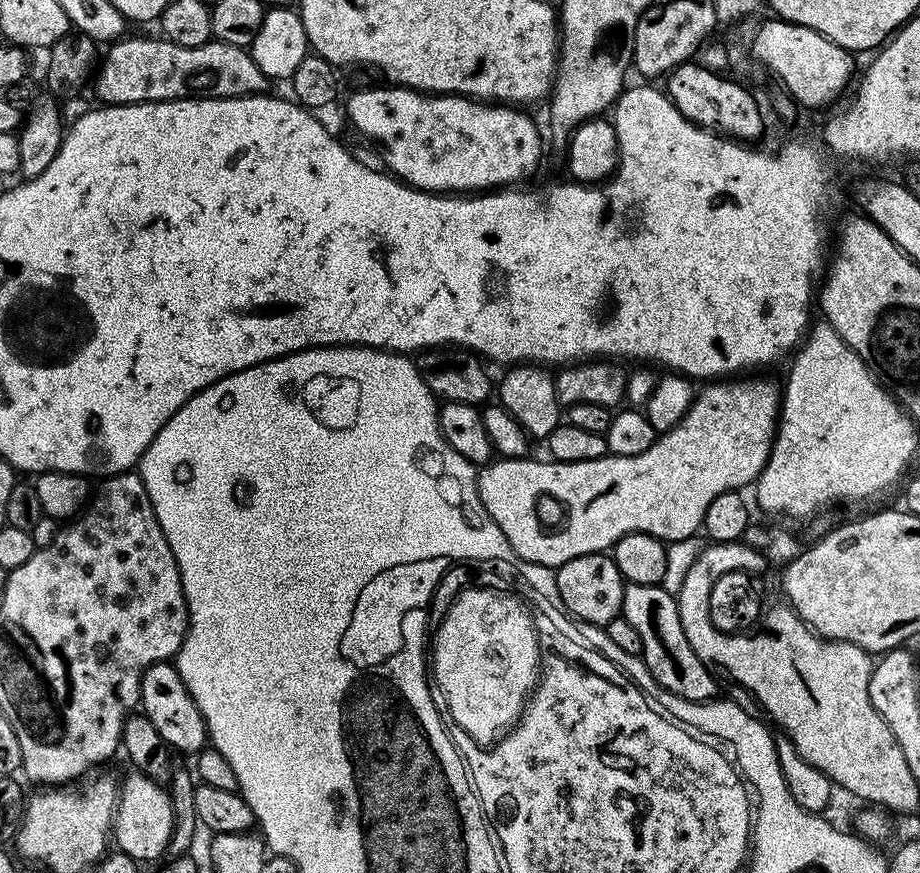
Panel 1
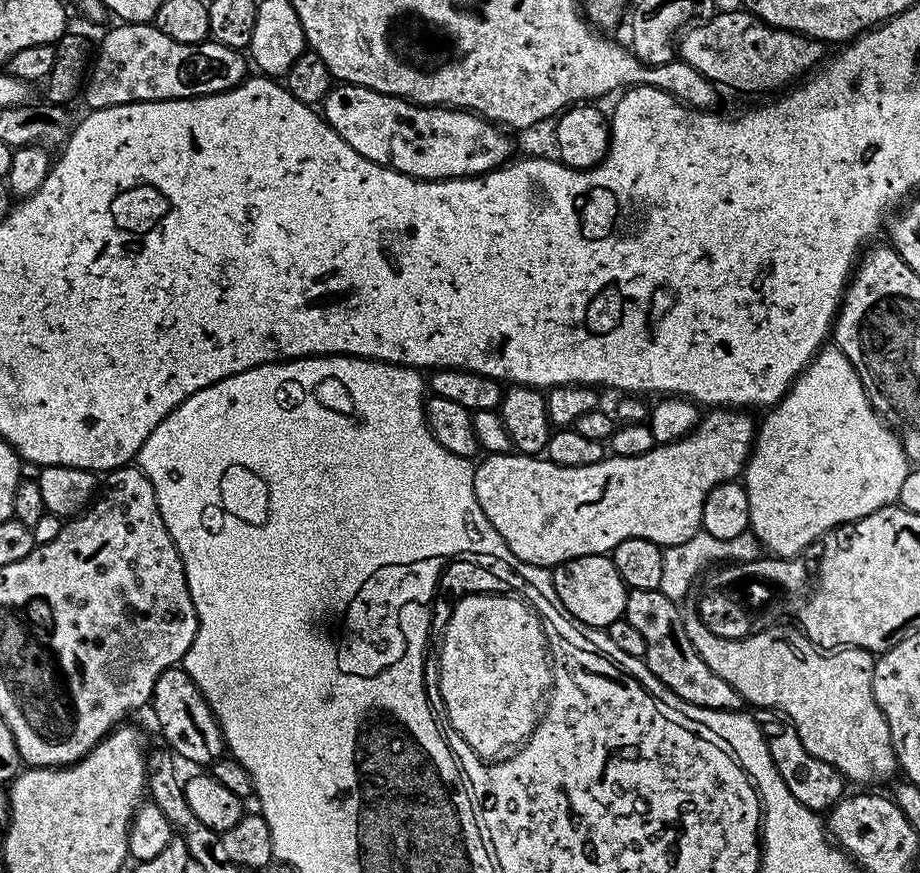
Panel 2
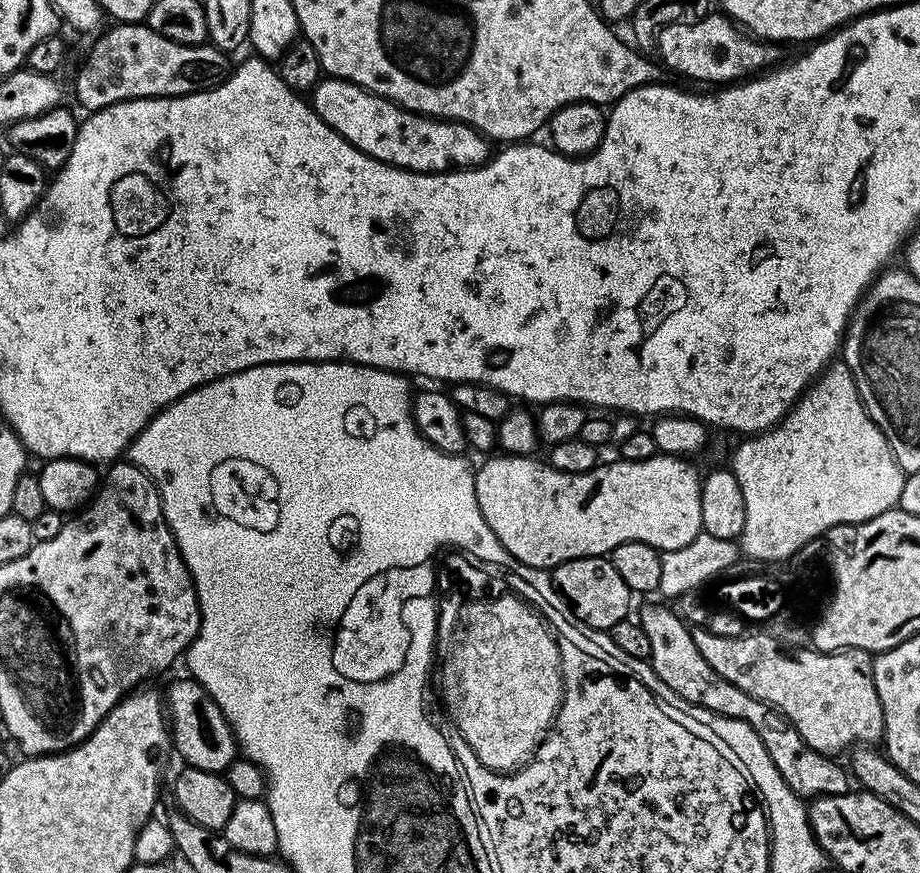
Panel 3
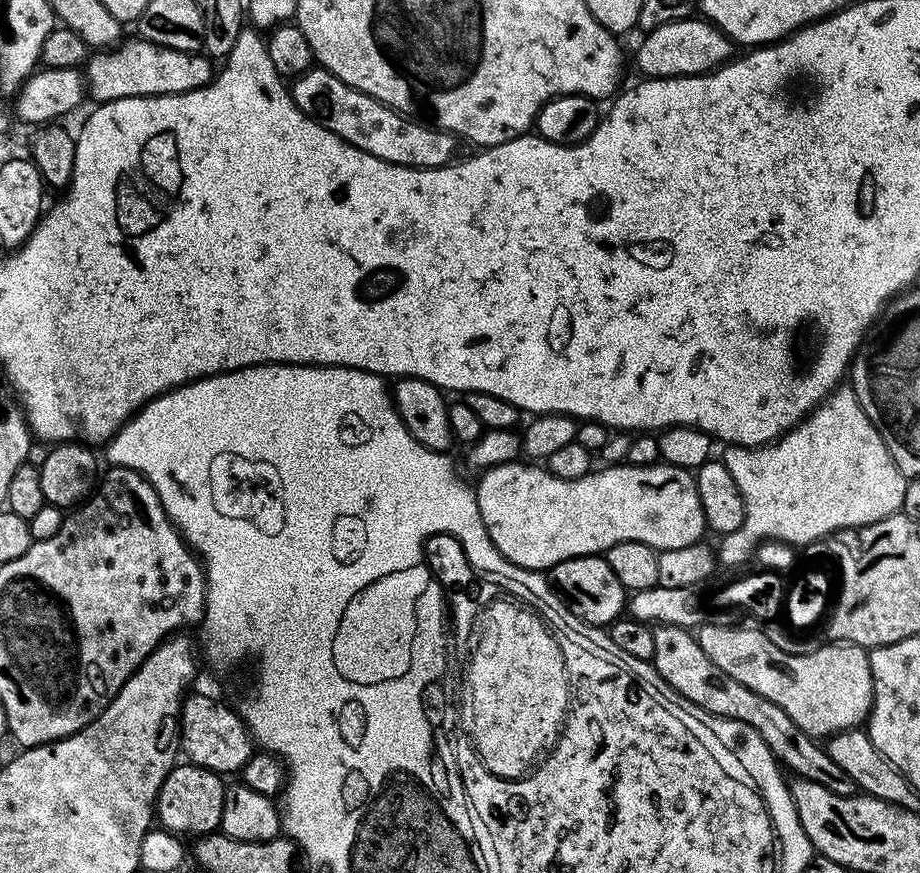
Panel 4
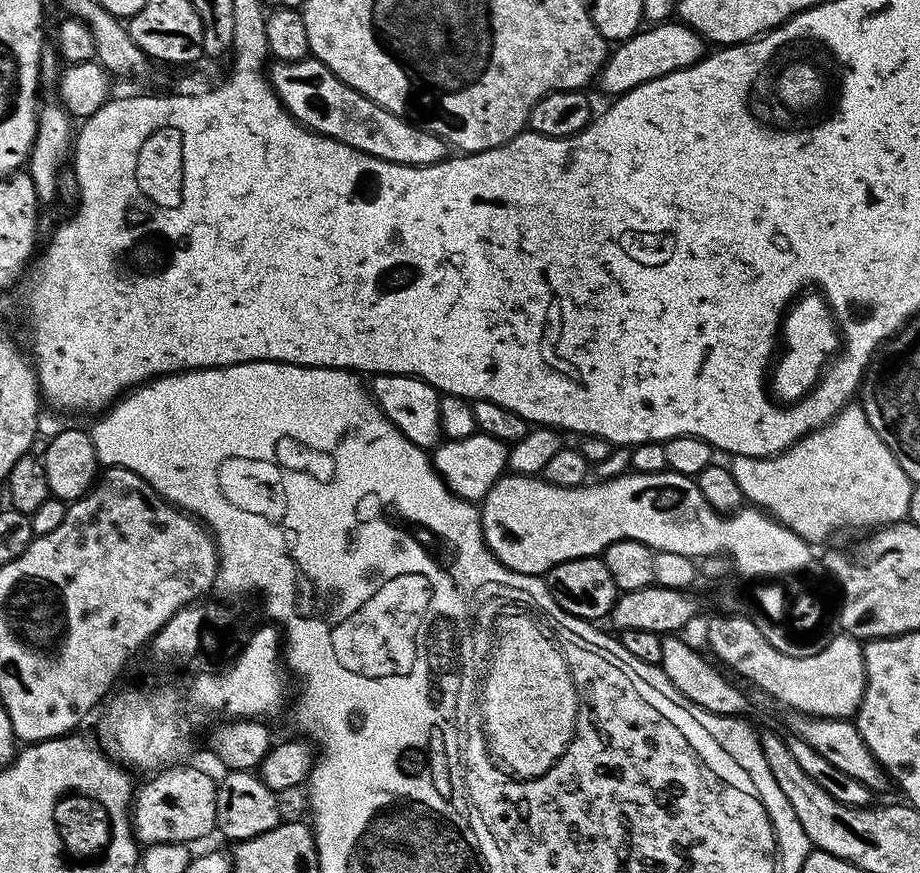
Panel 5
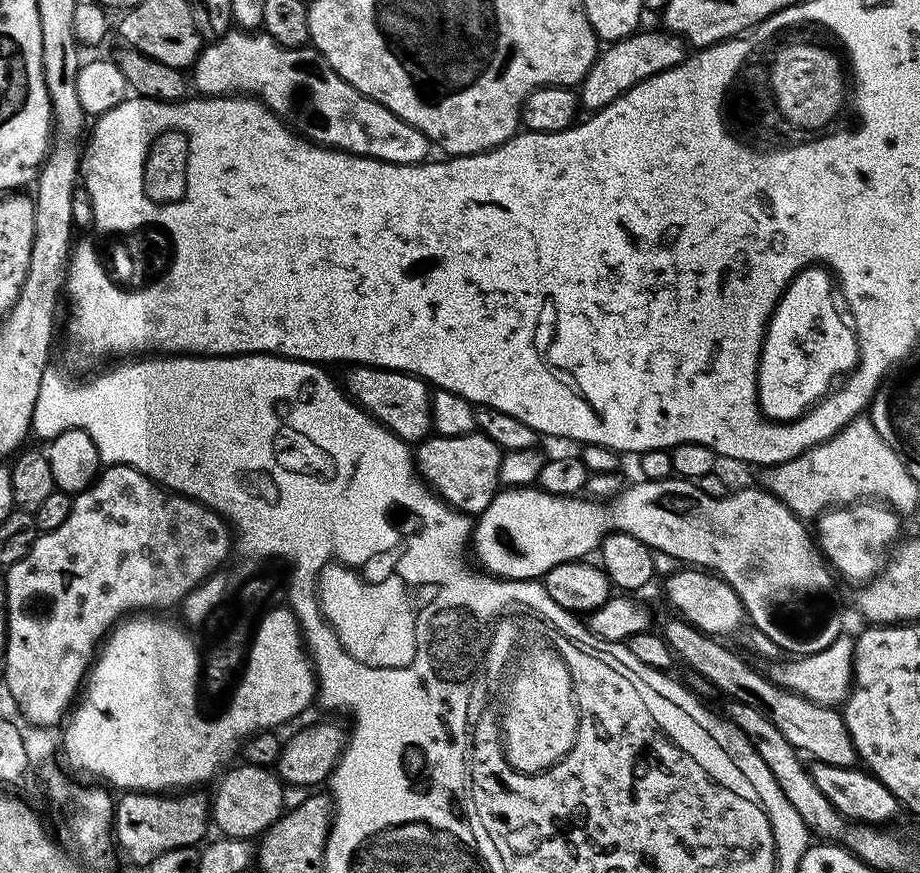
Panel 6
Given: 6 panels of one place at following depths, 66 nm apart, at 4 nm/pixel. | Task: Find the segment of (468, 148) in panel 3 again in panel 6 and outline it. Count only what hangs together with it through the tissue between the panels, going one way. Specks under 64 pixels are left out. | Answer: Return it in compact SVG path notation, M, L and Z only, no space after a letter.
M233 30L219 36L217 40L207 41L201 47L200 56L190 69L190 80L195 91L196 88L200 91L197 93L201 97L230 96L239 90L263 100L268 109L293 132L314 144L323 144L325 148L339 148L342 152L369 156L375 160L384 160L388 164L423 164L429 159L430 142L417 128L386 110L386 106L354 90L354 86L334 74L331 66L311 46L284 48L262 30Z

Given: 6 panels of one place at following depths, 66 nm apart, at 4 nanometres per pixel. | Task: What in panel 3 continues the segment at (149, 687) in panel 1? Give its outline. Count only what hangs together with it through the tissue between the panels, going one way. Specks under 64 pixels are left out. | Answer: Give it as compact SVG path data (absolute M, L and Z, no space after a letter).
M176 680L166 688L166 719L170 725L170 744L187 767L207 772L227 773L230 762L238 758L236 736L232 725L222 714L218 702L197 680Z

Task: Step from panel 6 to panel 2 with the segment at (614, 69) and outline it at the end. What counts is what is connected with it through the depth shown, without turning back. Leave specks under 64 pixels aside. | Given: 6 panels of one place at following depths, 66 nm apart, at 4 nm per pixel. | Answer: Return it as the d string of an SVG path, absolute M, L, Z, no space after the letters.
M717 11L710 19L689 27L678 40L679 59L694 66L698 74L721 89L733 88L736 92L783 89L811 73L825 59L825 45L821 41L785 28L771 28L764 21L757 20L751 12L739 11Z

